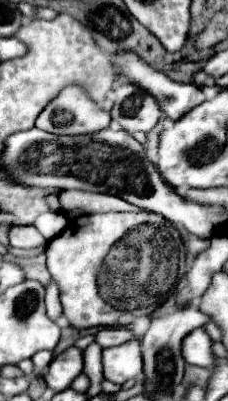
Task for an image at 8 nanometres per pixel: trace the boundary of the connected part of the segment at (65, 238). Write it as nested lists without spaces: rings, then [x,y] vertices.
[[[94,213],[94,215],[80,215],[68,223],[68,227],[51,240],[45,250],[46,263],[52,279],[60,287],[60,301],[62,301],[62,315],[74,329],[90,329],[90,327],[116,327],[129,325],[134,315],[138,313],[152,313],[156,307],[138,307],[138,309],[116,309],[108,301],[104,301],[98,293],[98,271],[108,255],[108,251],[118,243],[126,231],[154,223],[162,229],[168,227],[168,221],[156,213]]]

